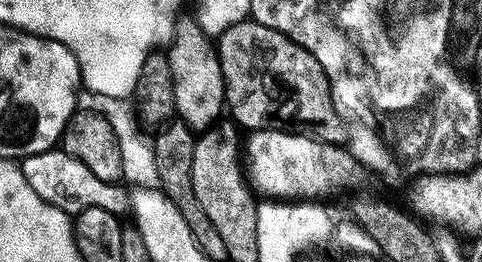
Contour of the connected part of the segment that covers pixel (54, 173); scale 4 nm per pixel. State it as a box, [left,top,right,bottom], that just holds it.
[19,148,128,215]

